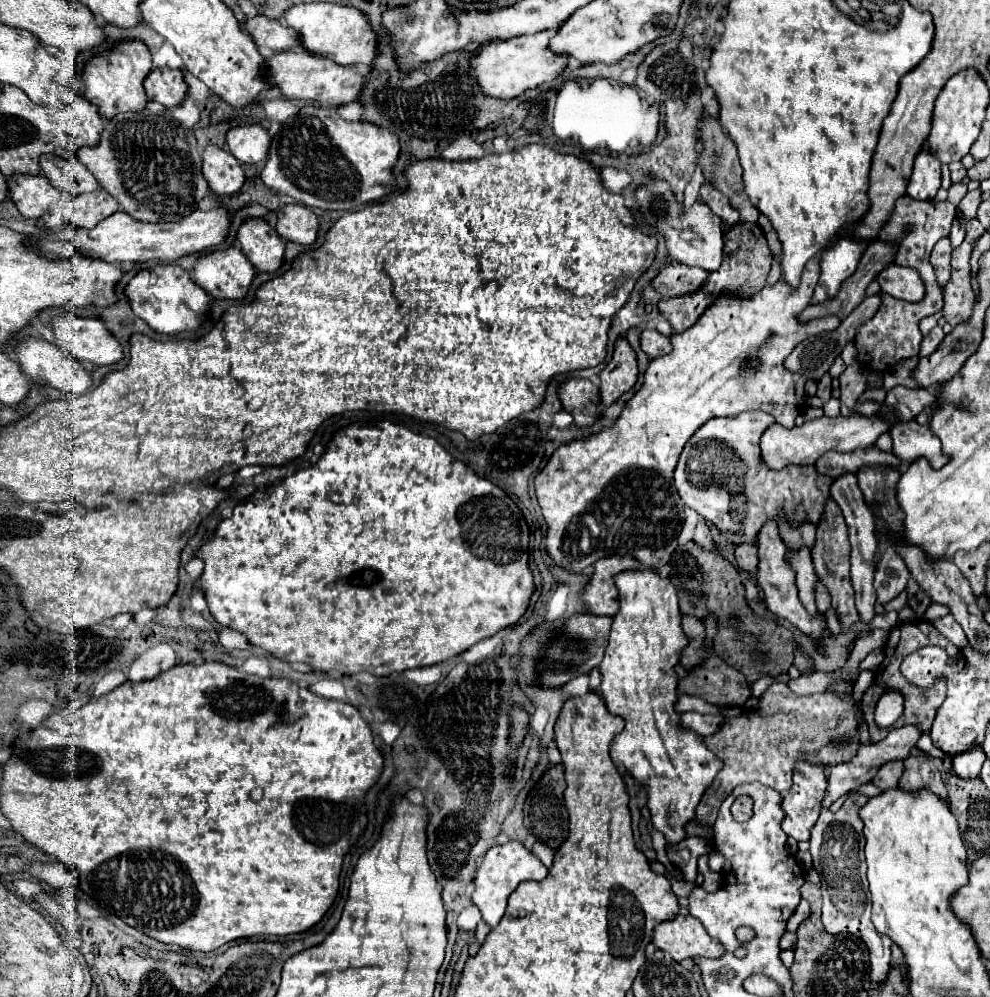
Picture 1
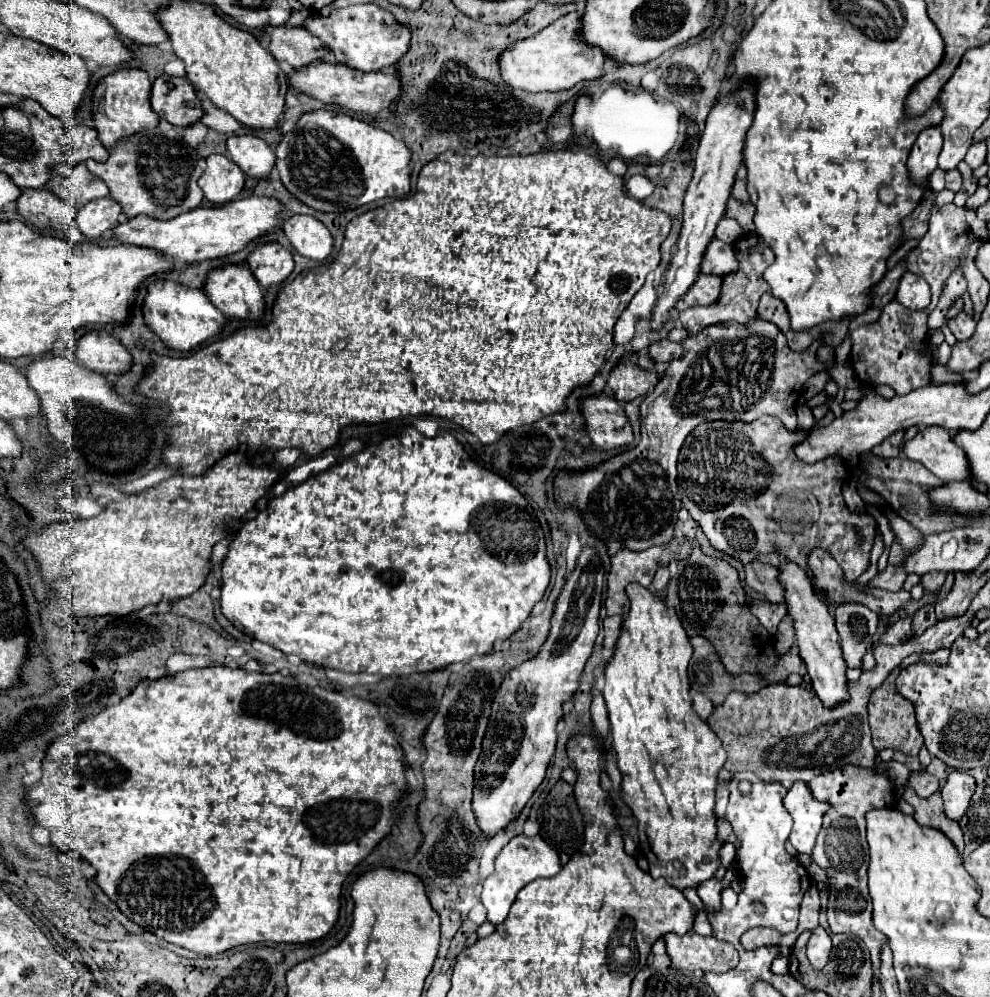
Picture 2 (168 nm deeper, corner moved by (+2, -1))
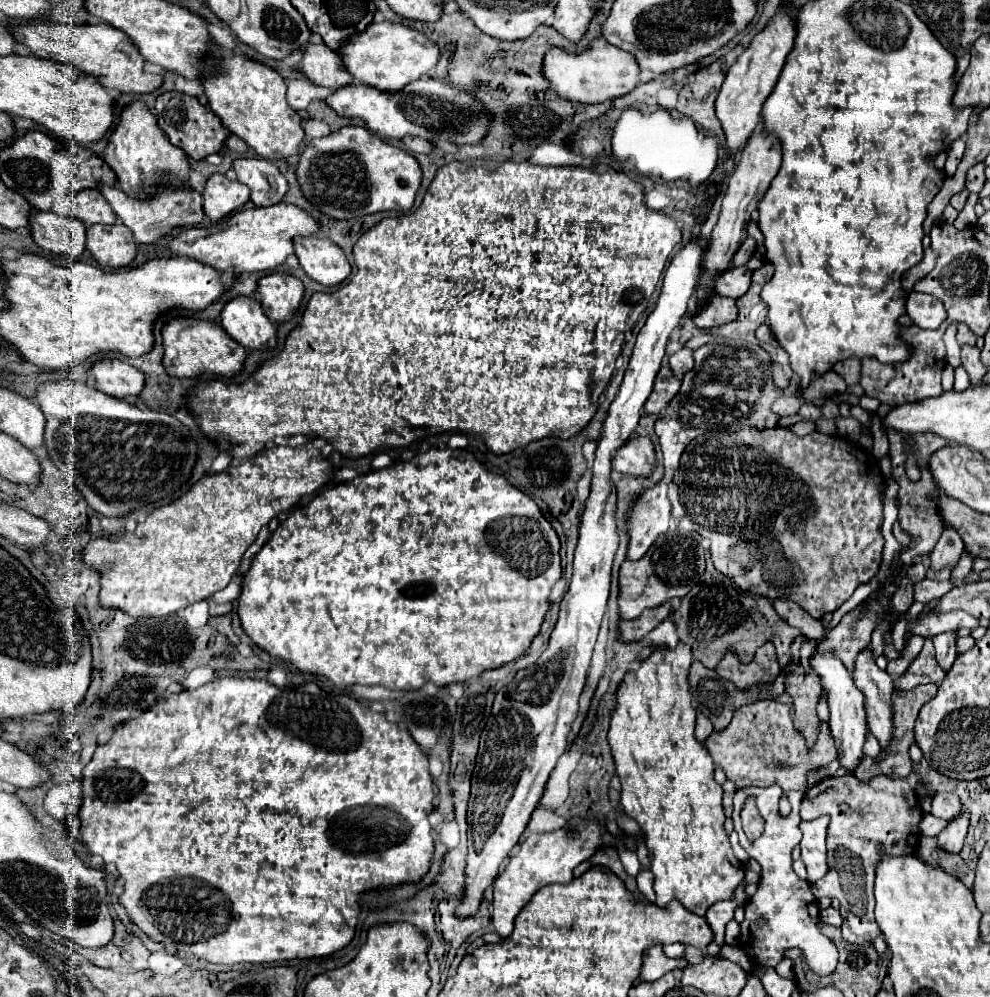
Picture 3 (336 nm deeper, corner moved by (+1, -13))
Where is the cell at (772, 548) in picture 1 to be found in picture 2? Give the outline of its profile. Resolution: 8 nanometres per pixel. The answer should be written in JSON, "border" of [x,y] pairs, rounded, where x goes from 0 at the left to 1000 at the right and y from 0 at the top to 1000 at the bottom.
{"border":[[[790,566],[788,570],[788,582],[794,590],[794,608],[796,608],[796,616],[802,620],[802,630],[804,630],[804,648],[808,650],[808,660],[814,664],[816,676],[820,680],[820,690],[824,692],[826,700],[830,702],[830,706],[834,710],[842,710],[851,704],[855,704],[855,700],[859,700],[855,696],[855,688],[857,688],[857,680],[855,680],[855,662],[851,658],[851,650],[846,644],[846,634],[842,628],[842,620],[836,614],[834,604],[830,604],[820,586],[816,584],[814,576],[810,574],[810,570],[806,570],[804,566]]]}

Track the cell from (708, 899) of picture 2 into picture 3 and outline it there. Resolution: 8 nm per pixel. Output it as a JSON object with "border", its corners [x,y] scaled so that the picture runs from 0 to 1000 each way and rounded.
{"border":[[[726,903],[722,905],[714,917],[712,917],[712,923],[716,925],[718,933],[720,933],[720,943],[718,947],[714,949],[714,955],[716,957],[724,957],[726,951],[732,947],[732,929],[734,925],[740,921],[742,917],[742,911],[744,911],[744,905],[742,903]]]}

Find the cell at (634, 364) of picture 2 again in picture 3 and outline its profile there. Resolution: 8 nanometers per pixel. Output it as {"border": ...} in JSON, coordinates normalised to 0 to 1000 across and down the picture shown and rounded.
{"border":[[[668,367],[666,375],[662,379],[662,385],[660,385],[660,393],[658,393],[658,397],[654,399],[654,403],[649,407],[652,413],[666,415],[676,405],[676,401],[684,395],[686,387],[688,387],[688,383],[682,381],[678,369],[676,367]]]}

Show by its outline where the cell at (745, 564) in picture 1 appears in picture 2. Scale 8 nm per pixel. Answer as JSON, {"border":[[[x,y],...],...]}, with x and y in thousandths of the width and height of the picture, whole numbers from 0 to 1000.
{"border":[[[760,564],[754,570],[754,586],[772,596],[776,604],[780,606],[792,606],[792,588],[786,580],[786,572],[782,568],[776,566],[768,566],[768,564]]]}

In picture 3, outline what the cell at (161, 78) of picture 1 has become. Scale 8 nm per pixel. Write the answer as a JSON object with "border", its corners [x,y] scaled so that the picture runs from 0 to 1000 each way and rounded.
{"border":[[[167,92],[159,100],[159,124],[177,146],[185,148],[197,160],[205,160],[209,154],[221,152],[225,140],[231,136],[231,130],[227,130],[223,120],[213,110],[203,106],[197,96],[183,92]]]}

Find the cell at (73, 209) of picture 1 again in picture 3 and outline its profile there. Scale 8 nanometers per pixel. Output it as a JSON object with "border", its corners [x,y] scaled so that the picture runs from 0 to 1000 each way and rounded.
{"border":[[[96,225],[88,229],[88,251],[102,267],[128,267],[136,255],[132,231],[124,225]]]}

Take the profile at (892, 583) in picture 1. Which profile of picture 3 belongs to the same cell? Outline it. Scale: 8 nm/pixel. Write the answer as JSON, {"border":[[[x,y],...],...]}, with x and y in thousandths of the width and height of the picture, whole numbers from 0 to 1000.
{"border":[[[957,530],[957,532],[953,532],[946,548],[938,556],[938,570],[944,574],[948,574],[953,570],[963,572],[963,570],[967,570],[973,556],[975,556],[973,542],[969,540],[969,536],[965,532]]]}

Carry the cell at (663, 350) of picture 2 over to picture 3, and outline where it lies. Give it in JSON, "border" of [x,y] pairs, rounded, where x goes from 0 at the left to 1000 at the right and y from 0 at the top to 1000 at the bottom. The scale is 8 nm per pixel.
{"border":[[[688,349],[686,353],[678,355],[678,357],[676,357],[676,367],[678,367],[682,379],[688,381],[692,373],[700,371],[700,357],[698,357],[698,351],[696,351],[696,349]]]}

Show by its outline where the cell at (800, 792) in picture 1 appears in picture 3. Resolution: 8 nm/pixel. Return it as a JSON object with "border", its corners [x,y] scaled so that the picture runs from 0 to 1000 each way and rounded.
{"border":[[[829,818],[819,824],[809,824],[807,832],[811,835],[809,841],[809,863],[815,871],[815,883],[821,887],[835,875],[835,851],[833,851],[833,839],[835,839],[837,818]]]}

